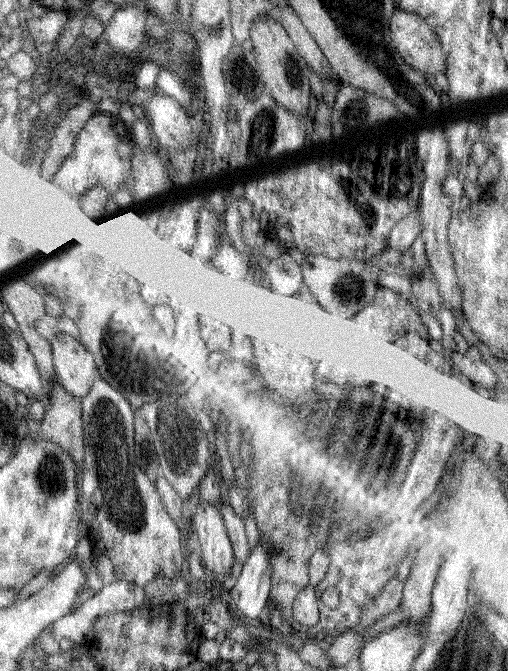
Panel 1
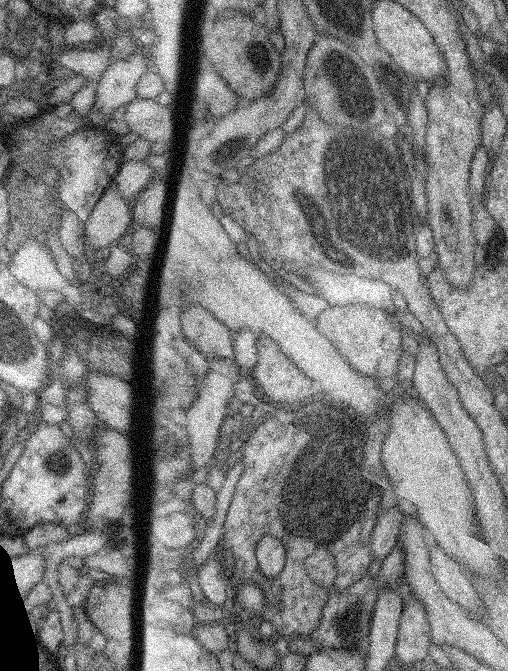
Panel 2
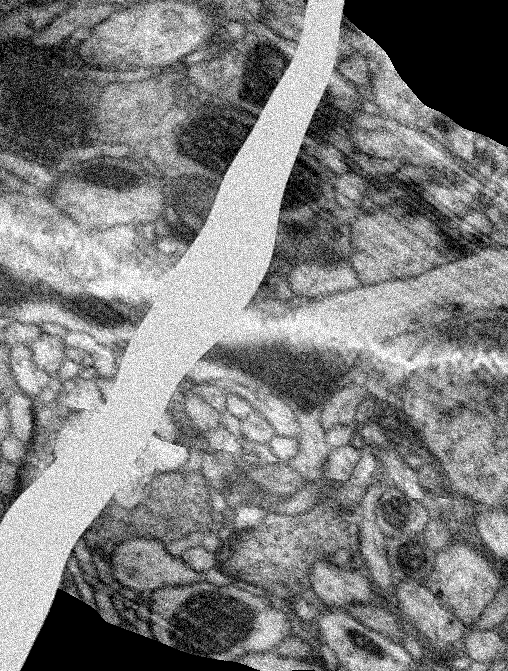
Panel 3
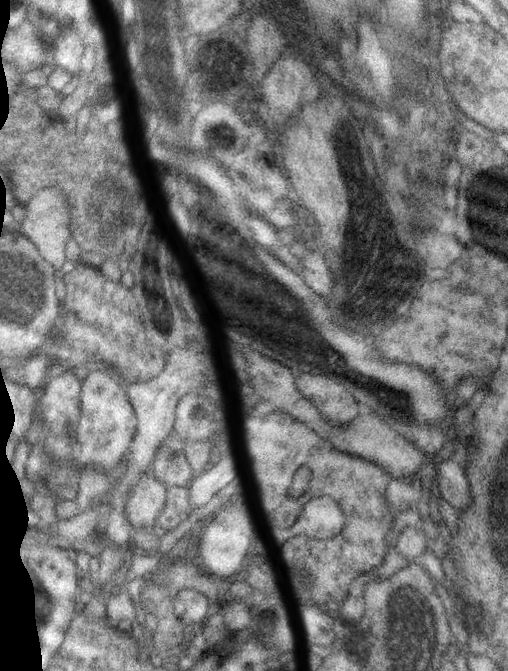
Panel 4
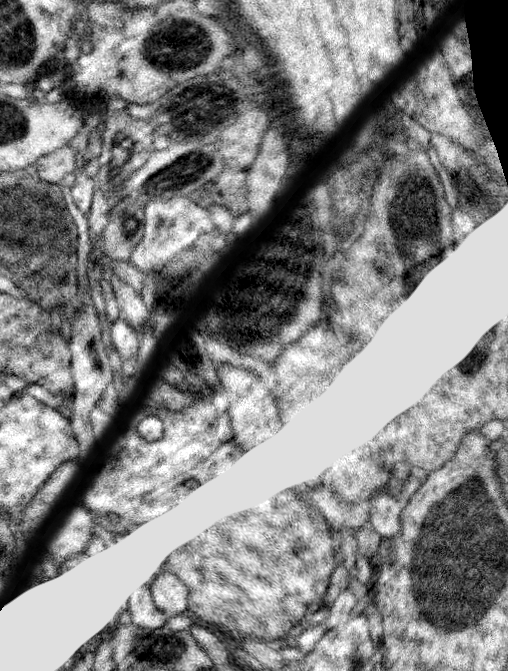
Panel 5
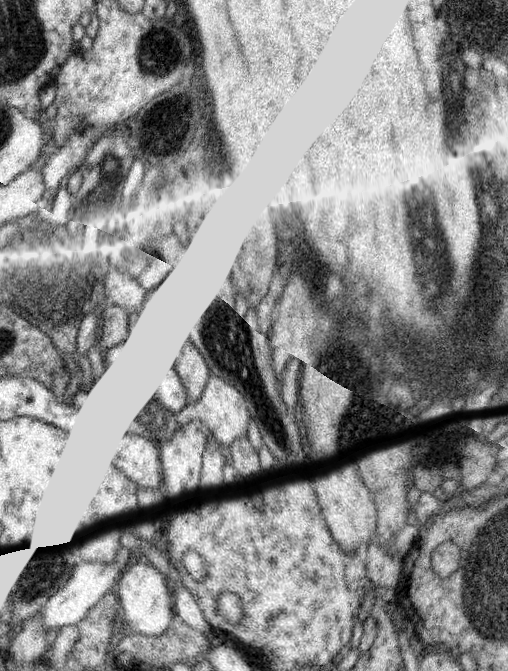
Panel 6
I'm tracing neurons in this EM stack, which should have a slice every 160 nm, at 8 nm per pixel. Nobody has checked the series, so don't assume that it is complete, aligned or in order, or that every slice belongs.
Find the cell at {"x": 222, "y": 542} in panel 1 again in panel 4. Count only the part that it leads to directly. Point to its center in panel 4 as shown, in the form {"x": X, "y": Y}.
{"x": 223, "y": 549}

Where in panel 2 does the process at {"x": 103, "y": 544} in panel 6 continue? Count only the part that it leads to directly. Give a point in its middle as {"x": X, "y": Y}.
{"x": 116, "y": 475}

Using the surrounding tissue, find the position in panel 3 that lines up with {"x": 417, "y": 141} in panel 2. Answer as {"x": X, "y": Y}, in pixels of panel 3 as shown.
{"x": 212, "y": 76}

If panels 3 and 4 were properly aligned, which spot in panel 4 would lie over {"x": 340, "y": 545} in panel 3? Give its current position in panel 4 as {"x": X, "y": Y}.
{"x": 151, "y": 374}

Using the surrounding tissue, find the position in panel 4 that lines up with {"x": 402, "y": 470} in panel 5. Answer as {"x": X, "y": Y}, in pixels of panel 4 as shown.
{"x": 448, "y": 407}

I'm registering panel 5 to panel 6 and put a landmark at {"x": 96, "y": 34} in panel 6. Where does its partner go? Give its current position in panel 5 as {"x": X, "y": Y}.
{"x": 91, "y": 35}

